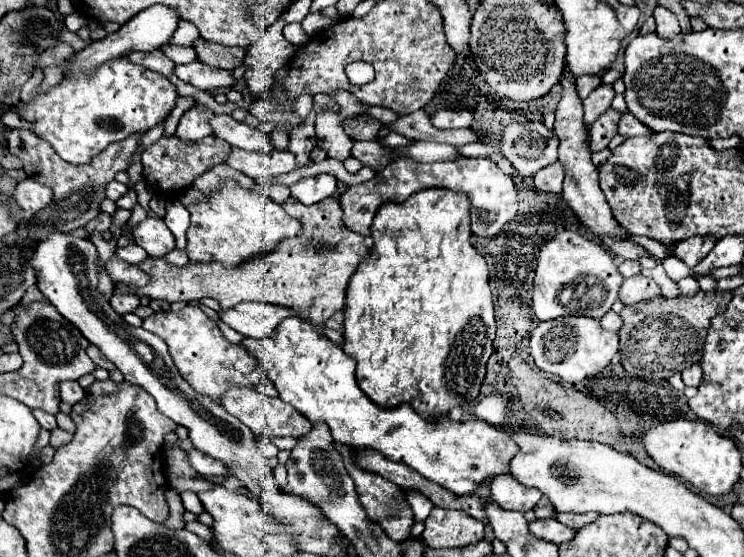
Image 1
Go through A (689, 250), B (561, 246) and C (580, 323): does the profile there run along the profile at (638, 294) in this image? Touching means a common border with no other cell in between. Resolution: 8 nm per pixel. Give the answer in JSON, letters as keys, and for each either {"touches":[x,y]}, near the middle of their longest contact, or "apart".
{"A":"apart","B":{"touches":[619,288]},"C":"apart"}

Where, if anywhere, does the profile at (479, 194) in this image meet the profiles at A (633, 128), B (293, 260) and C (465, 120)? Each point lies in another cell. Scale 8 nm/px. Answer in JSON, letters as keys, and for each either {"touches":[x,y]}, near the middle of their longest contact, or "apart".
{"A":"apart","B":{"touches":[344,221]},"C":"apart"}

